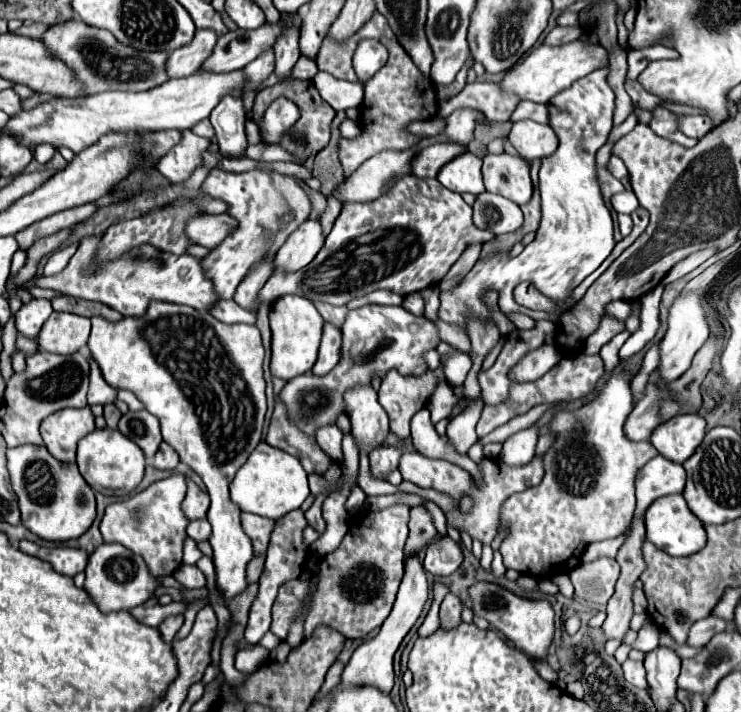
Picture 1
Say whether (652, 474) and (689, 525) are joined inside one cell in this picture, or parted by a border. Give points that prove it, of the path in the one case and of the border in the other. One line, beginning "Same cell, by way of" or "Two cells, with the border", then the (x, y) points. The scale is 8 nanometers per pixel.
Two cells, with the border (644, 519), (645, 514), (649, 509), (649, 506), (652, 506), (653, 502), (656, 502), (659, 498), (667, 497), (673, 494), (682, 494)

